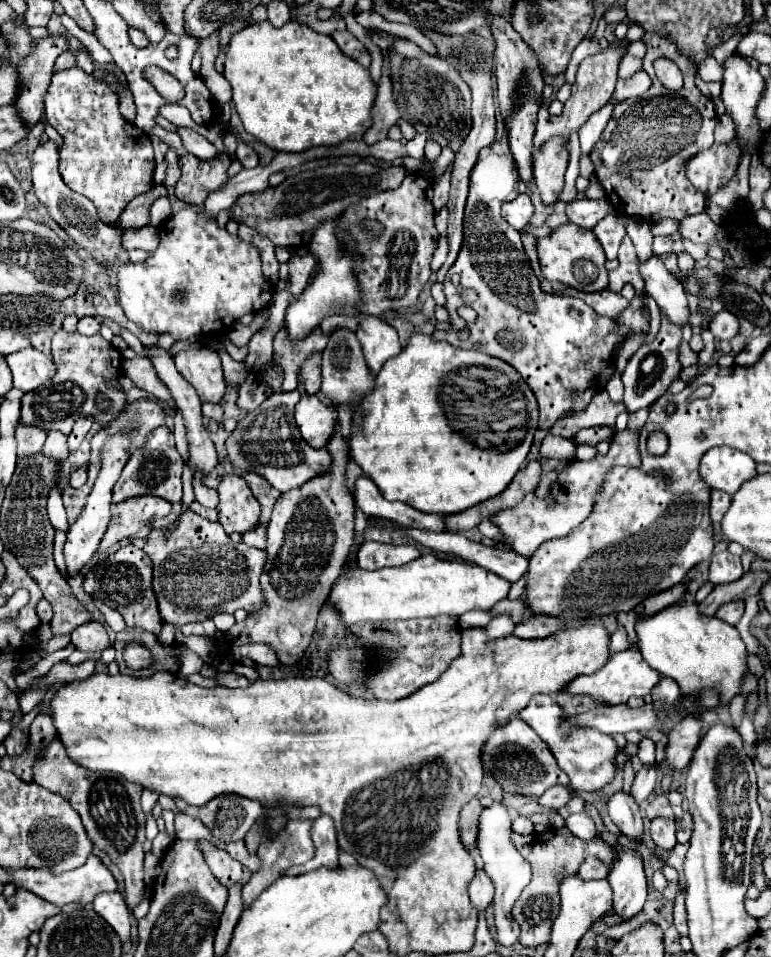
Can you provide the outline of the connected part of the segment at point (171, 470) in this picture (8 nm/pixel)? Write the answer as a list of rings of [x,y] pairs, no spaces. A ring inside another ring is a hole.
[[[167,426],[155,428],[143,442],[143,448],[137,448],[129,464],[123,468],[121,478],[117,480],[113,490],[113,504],[123,502],[125,498],[135,498],[145,494],[165,498],[171,504],[179,502],[181,500],[181,468],[183,468],[183,460],[175,448],[173,432]]]

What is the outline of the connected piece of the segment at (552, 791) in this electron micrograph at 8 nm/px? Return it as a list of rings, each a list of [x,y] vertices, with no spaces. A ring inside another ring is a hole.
[[[553,786],[553,788],[549,788],[537,802],[539,802],[541,806],[559,810],[559,808],[563,808],[563,806],[569,802],[569,788],[565,788],[565,786]]]

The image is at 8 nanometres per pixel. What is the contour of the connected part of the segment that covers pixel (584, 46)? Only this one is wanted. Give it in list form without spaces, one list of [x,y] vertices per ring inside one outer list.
[[[585,38],[585,40],[575,48],[573,58],[571,58],[571,62],[569,62],[569,66],[567,66],[567,72],[565,72],[567,84],[573,84],[573,82],[575,82],[575,72],[577,72],[577,66],[581,64],[581,60],[587,58],[587,56],[591,56],[591,54],[597,54],[599,50],[601,50],[601,46],[599,46],[599,42],[597,42],[595,38]]]

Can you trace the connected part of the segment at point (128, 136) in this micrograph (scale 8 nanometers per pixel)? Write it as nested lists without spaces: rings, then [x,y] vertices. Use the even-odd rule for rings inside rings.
[[[79,66],[69,70],[55,70],[45,94],[45,118],[63,138],[63,146],[59,150],[59,172],[63,182],[95,204],[101,222],[115,224],[119,214],[135,196],[153,188],[155,158],[151,140],[141,138],[143,132],[137,130],[137,126],[133,126],[131,122],[123,120],[123,116],[119,114],[119,98],[115,90],[103,80],[85,74]]]

